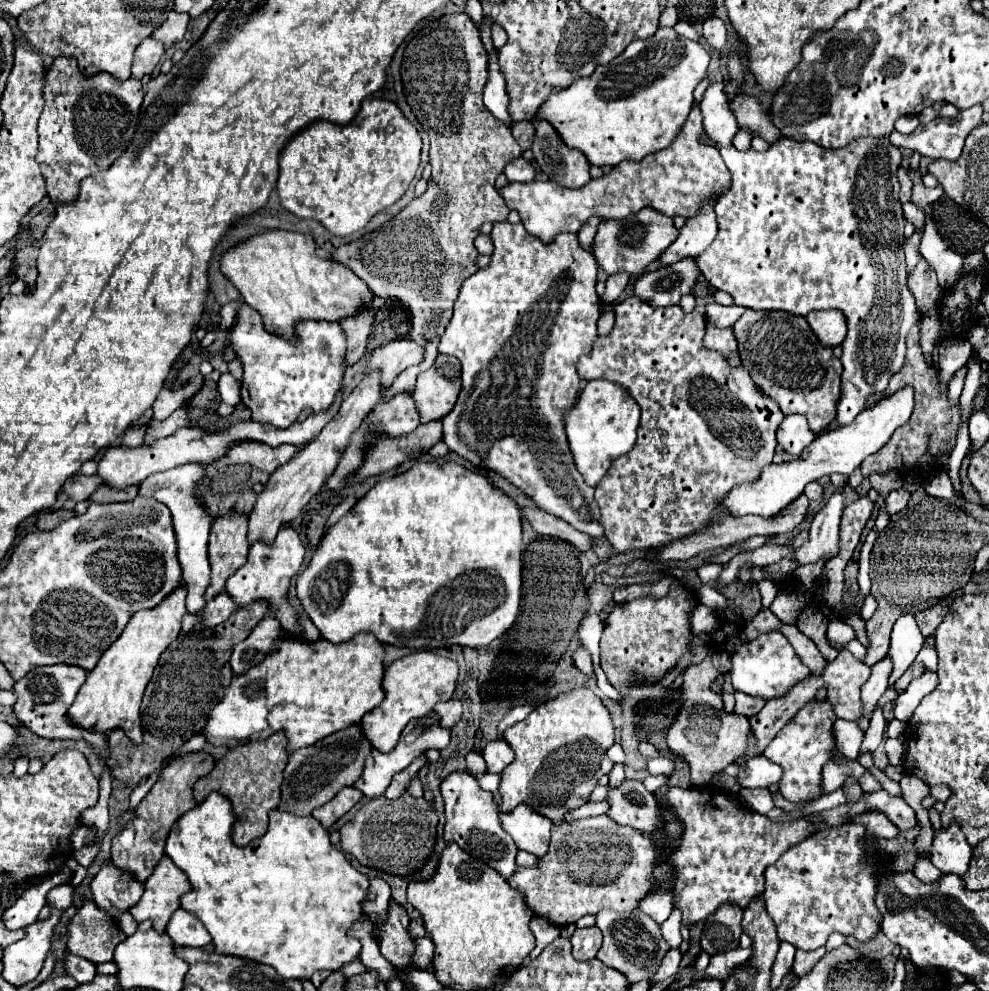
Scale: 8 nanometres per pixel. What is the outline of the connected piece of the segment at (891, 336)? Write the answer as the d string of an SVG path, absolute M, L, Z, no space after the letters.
M717 82L705 90L703 100L701 100L701 114L703 114L703 126L705 126L707 138L719 150L735 184L731 186L731 192L725 192L723 196L719 196L719 200L715 204L719 232L717 232L717 238L709 244L709 248L703 254L699 254L697 264L703 272L703 276L707 278L707 282L713 288L731 294L735 304L739 304L739 306L753 308L753 310L785 310L785 312L791 312L797 316L807 316L807 312L823 310L823 308L837 308L845 314L849 332L843 340L843 354L841 354L845 370L843 370L843 380L841 380L841 400L837 404L837 426L847 426L855 420L855 416L863 408L867 408L867 402L871 396L887 390L891 376L901 370L901 366L905 362L905 340L907 340L911 328L921 320L921 310L915 304L915 296L907 288L907 270L905 270L905 254L903 254L905 218L903 218L903 210L899 204L899 182L895 176L897 168L901 166L903 154L899 152L899 148L893 148L891 144L887 144L887 138L873 138L873 136L865 136L863 140L855 140L839 150L827 150L827 148L819 148L817 144L811 144L811 142L797 142L797 140L783 138L783 140L779 140L779 144L771 144L767 152L755 152L755 150L739 152L731 142L737 126L735 126L735 118L731 116L729 108L727 108L727 98L725 98L723 88L725 88L725 84Z

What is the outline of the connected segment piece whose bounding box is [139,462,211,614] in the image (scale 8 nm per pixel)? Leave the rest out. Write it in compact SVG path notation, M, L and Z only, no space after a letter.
M183 464L177 468L171 468L169 472L161 472L155 476L149 476L139 484L139 496L155 498L157 502L163 502L169 506L173 518L175 518L175 532L177 532L177 554L183 568L183 580L187 582L189 596L187 596L187 610L191 614L199 612L205 606L203 594L209 584L209 560L207 560L207 536L211 528L211 518L201 508L201 502L195 492L195 484L203 478L203 470L199 464Z

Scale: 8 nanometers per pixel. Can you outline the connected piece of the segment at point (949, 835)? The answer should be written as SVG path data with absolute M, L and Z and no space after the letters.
M951 824L947 830L941 830L933 838L931 846L931 862L943 872L943 874L957 874L963 876L969 870L973 848L967 844L961 828L957 824Z

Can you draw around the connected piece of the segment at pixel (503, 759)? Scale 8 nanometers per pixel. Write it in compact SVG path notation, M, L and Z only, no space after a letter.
M495 738L483 748L483 758L487 762L489 772L503 772L513 762L513 756L515 754L511 746L507 746L503 738Z

